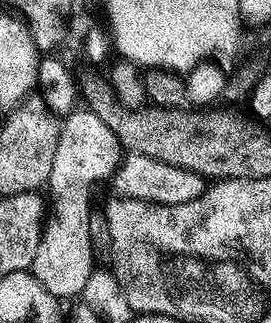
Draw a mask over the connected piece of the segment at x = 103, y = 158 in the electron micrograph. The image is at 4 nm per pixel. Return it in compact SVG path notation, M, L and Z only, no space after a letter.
M76 109L60 126L52 172L47 178L47 221L29 269L47 292L58 299L76 298L95 268L89 239L89 215L93 208L93 182L110 180L125 158L125 151L109 125L92 111Z

